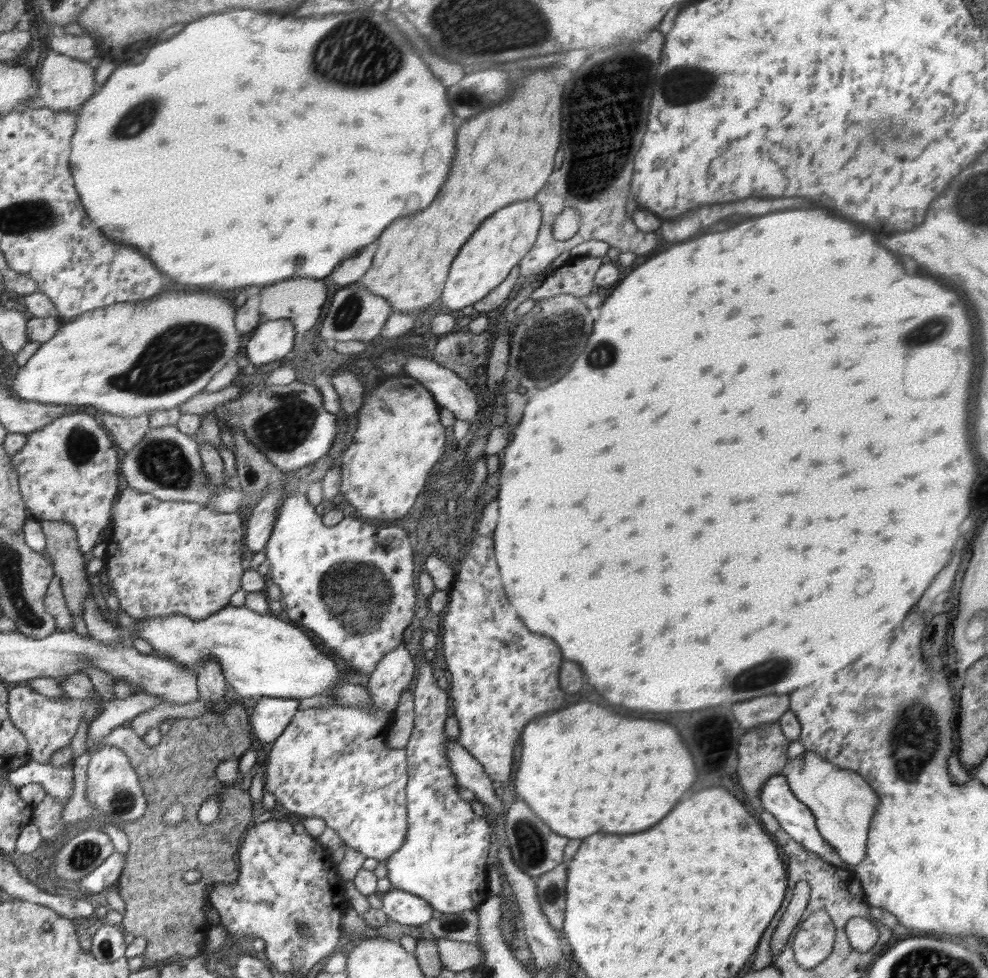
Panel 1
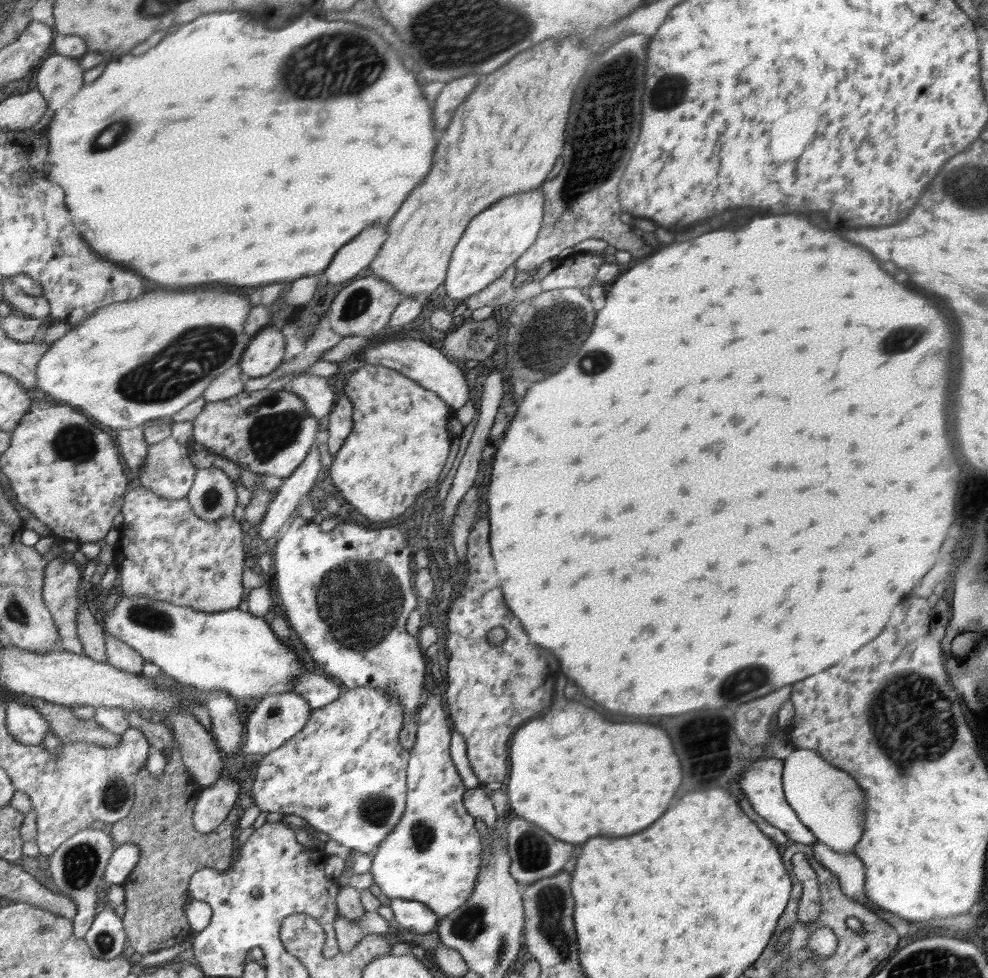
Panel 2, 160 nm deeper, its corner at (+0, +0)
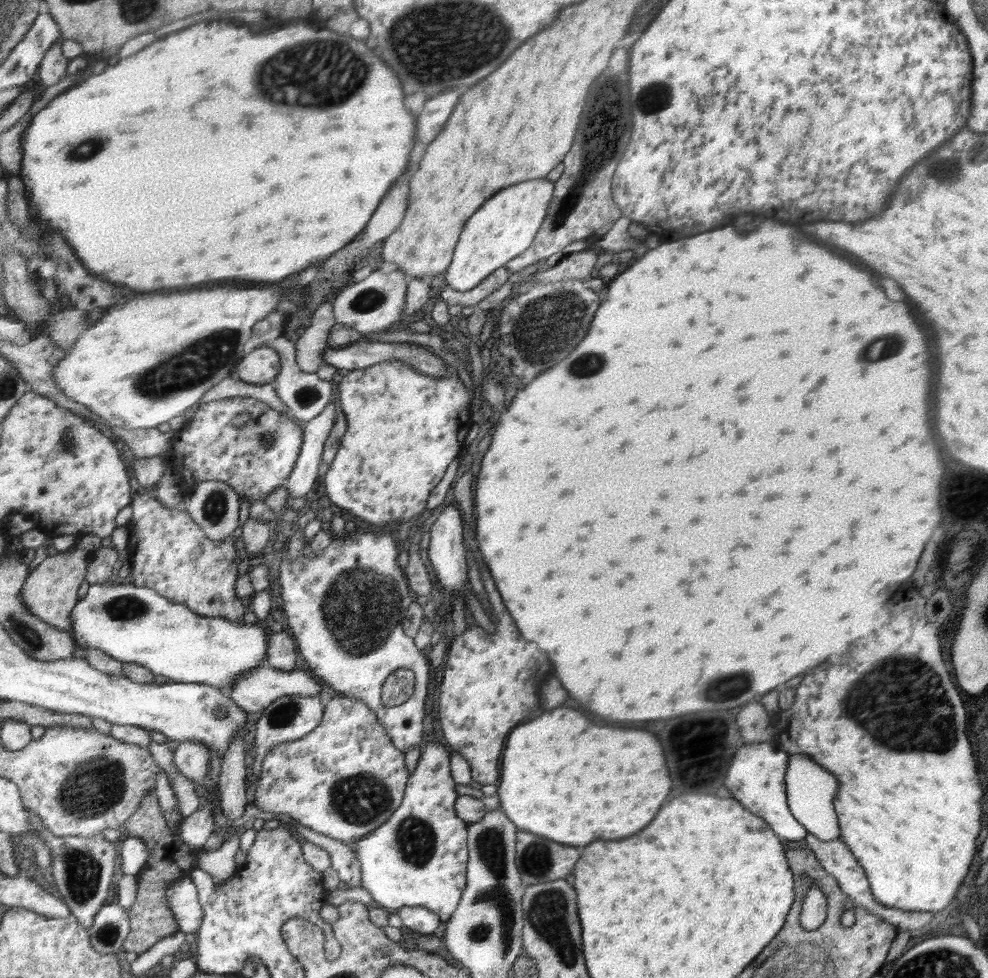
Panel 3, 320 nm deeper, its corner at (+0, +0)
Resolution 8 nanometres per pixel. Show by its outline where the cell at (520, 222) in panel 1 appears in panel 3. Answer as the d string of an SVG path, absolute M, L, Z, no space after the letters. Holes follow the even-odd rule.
M547 179L522 182L520 186L499 190L500 194L496 194L496 198L492 198L492 202L488 202L488 206L468 222L468 226L464 225L464 238L459 238L460 246L455 246L456 262L451 262L452 270L447 270L444 276L447 286L466 292L530 248L540 225L546 220L553 199L552 190L555 187Z

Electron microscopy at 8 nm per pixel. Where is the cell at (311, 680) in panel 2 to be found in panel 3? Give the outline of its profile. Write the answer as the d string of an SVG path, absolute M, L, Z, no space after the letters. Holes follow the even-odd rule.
M260 666L255 672L248 673L238 685L226 694L235 701L236 706L245 710L248 714L258 714L274 700L287 695L296 695L306 698L306 696L325 696L322 690L321 680L312 673L302 672L300 670L280 671L274 668L262 668Z

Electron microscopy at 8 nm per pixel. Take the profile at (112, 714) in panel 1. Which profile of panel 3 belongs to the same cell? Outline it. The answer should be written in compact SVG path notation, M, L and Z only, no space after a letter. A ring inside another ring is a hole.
M197 740L178 742L173 762L180 773L193 782L201 781L209 772L210 752Z

